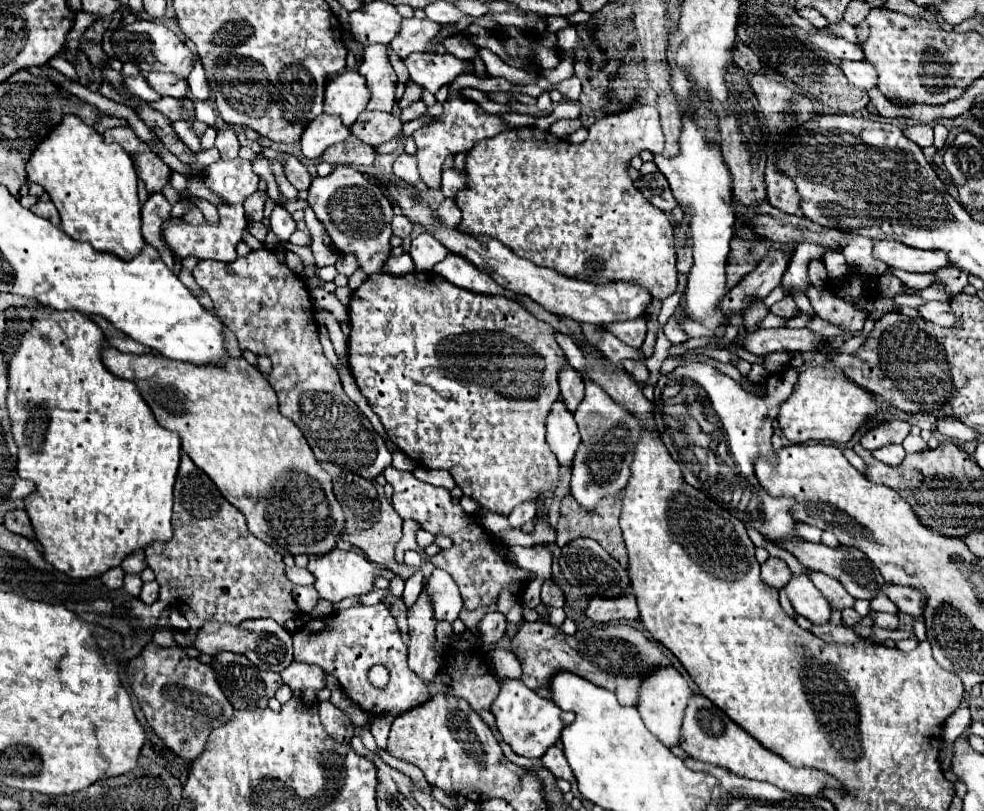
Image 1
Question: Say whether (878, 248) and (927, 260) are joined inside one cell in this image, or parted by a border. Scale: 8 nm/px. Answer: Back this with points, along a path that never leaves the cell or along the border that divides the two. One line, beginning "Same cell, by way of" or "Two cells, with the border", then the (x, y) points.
Same cell, by way of (903, 260)

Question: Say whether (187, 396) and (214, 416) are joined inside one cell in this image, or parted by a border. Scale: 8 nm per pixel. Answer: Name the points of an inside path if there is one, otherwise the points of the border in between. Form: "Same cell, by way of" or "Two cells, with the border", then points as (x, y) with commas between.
Same cell, by way of (186, 401)

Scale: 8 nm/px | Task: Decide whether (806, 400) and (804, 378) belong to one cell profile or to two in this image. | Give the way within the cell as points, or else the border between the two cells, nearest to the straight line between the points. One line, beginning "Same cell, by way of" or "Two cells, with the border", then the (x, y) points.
Same cell, by way of (810, 402)

